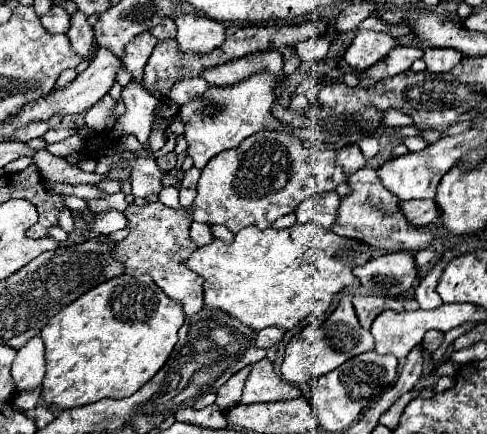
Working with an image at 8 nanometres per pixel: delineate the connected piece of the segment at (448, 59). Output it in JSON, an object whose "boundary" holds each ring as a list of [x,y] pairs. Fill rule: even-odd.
{"boundary":[[[423,48],[423,62],[429,72],[449,72],[463,56],[451,48]]]}

